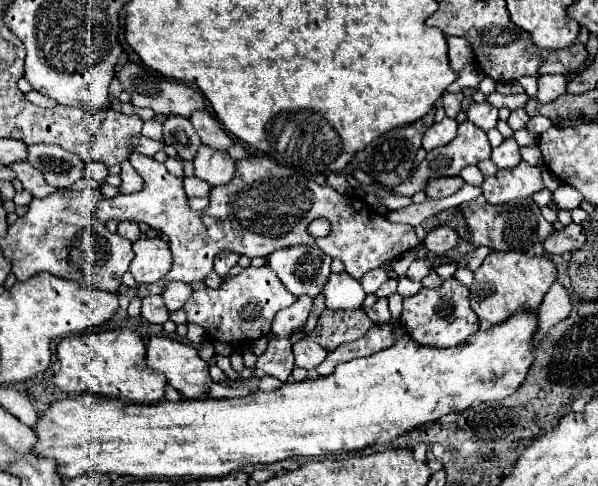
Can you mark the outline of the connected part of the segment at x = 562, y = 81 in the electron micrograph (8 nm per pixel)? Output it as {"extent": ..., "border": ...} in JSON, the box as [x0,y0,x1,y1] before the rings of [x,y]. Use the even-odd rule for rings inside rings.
{"extent":[537,75,567,103],"border":[[[543,75],[543,77],[539,77],[537,101],[551,103],[559,95],[565,93],[565,87],[567,87],[567,79],[563,75]]]}

